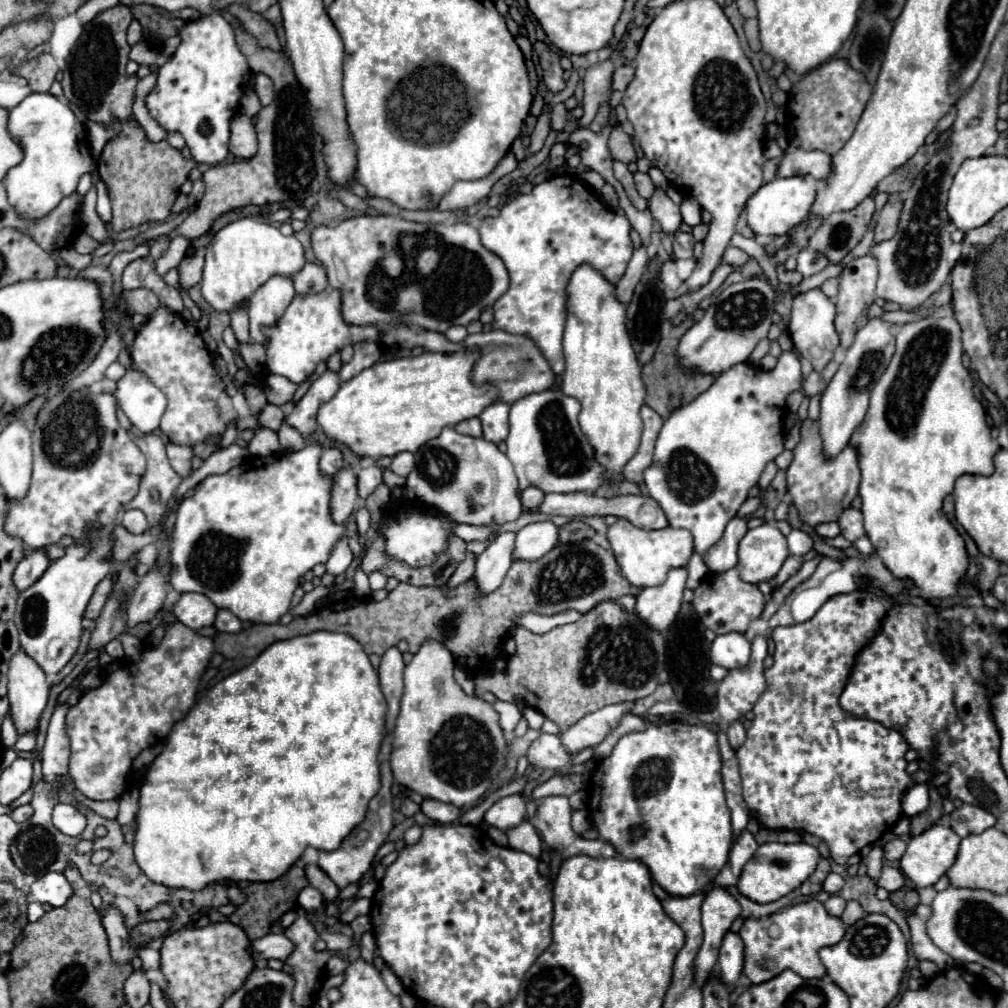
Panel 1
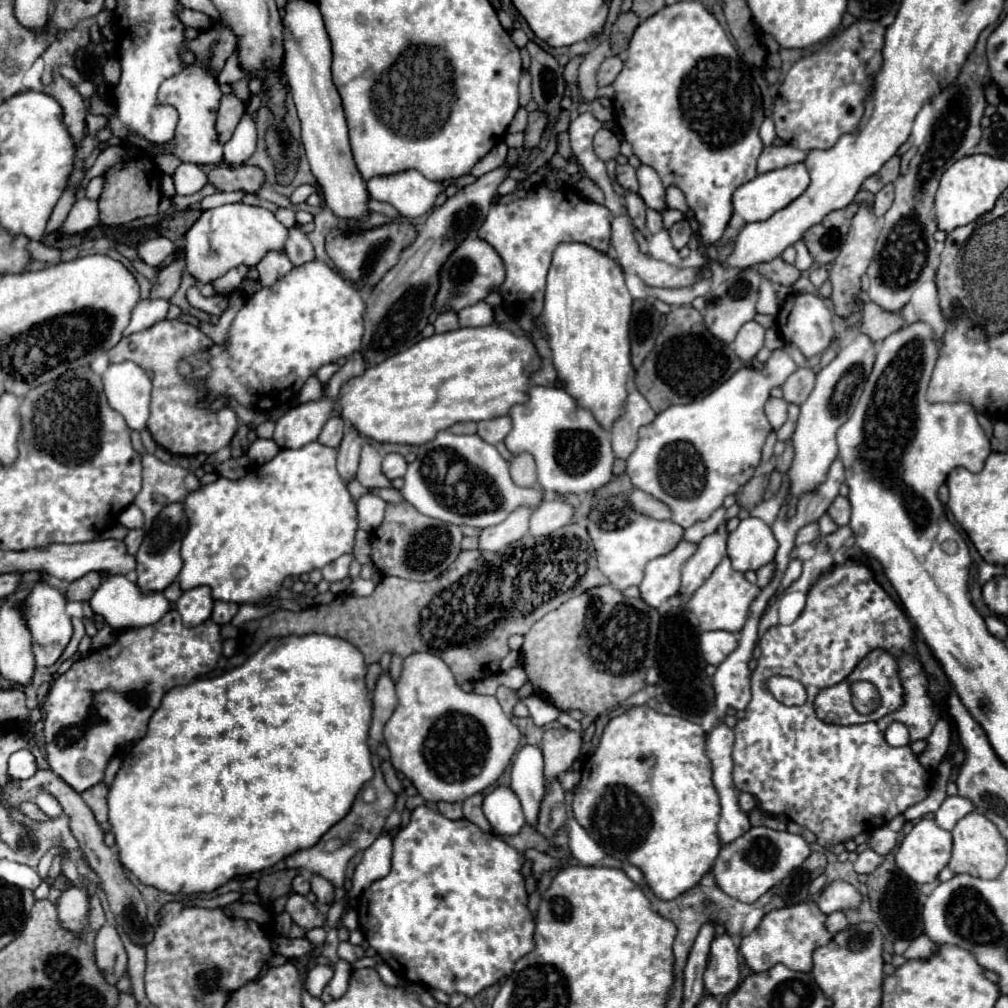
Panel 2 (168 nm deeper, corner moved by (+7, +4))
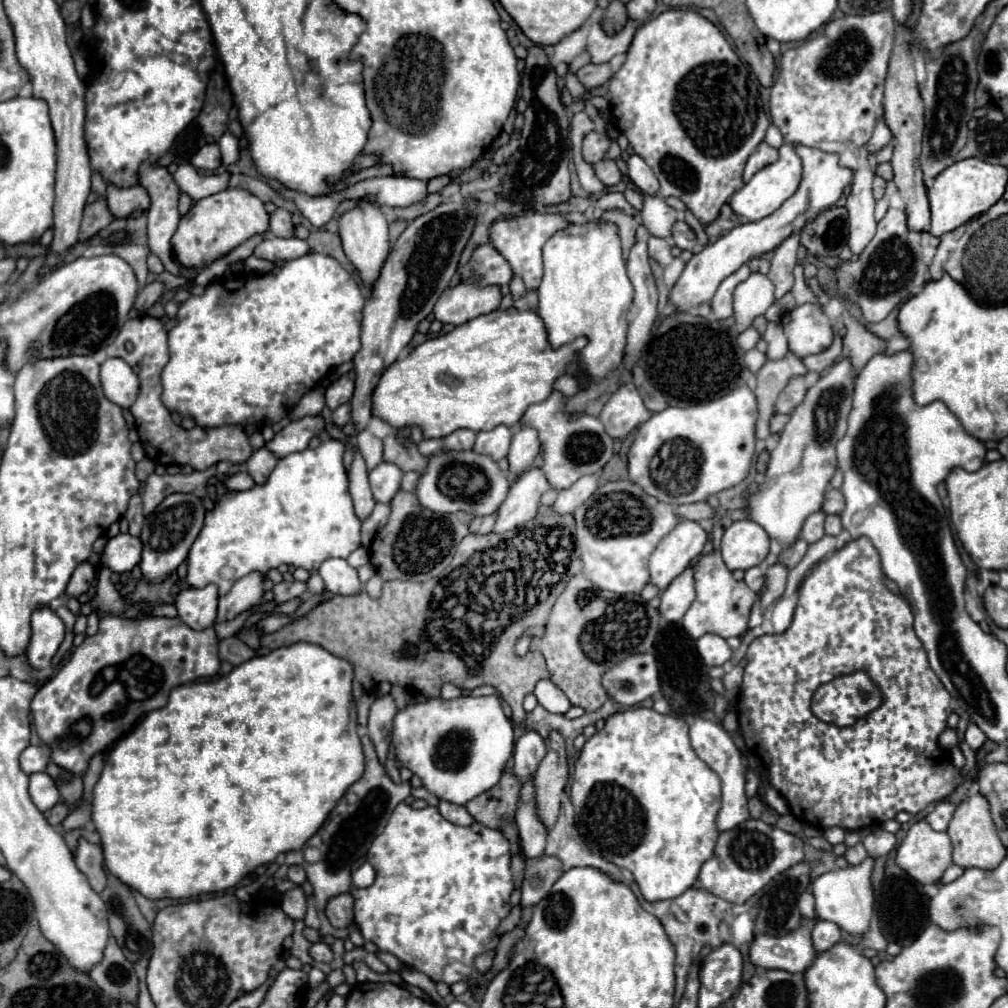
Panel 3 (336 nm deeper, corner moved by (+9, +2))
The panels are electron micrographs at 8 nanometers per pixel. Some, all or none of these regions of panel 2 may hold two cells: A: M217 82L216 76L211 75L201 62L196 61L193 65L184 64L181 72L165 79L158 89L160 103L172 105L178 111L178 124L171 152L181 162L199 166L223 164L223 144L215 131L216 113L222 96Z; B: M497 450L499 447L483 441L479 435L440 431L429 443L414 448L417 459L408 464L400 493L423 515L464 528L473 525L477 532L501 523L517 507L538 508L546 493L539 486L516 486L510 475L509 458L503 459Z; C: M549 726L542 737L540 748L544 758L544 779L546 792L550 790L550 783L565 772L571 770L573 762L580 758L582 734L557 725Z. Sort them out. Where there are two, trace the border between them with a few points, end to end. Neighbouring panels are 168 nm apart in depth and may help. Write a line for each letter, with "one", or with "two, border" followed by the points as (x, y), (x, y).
A: one
B: one
C: one

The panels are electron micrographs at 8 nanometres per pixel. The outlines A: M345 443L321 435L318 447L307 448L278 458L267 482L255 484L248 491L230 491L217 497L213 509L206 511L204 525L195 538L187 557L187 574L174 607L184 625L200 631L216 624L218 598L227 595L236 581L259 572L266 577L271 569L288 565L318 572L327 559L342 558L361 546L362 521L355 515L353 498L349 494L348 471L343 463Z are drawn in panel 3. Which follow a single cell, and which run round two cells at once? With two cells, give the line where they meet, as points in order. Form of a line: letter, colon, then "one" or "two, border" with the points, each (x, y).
A: two, border (184, 585), (201, 588), (211, 583), (217, 588), (218, 597)

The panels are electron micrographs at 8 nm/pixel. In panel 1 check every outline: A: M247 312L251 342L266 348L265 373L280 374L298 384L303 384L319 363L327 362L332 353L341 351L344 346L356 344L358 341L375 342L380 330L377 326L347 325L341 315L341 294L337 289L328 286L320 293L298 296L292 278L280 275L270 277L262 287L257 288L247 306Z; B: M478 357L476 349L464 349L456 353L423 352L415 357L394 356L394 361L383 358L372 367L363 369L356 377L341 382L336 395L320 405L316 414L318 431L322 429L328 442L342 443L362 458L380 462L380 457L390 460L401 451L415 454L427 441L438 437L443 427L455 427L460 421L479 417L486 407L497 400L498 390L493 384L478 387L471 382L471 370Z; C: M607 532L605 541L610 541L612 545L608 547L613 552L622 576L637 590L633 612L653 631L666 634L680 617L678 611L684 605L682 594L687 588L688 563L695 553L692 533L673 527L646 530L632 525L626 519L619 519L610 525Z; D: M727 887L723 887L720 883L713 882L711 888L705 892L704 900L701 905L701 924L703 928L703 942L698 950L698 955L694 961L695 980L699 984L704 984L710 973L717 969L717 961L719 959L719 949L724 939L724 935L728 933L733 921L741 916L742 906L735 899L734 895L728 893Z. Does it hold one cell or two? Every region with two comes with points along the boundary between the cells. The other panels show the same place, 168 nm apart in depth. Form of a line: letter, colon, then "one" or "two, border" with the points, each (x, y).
A: two, border (295, 294), (278, 320), (273, 325), (267, 325), (262, 330), (268, 338), (266, 347)
B: one
C: two, border (686, 568), (672, 568), (661, 583), (636, 589)
D: one

